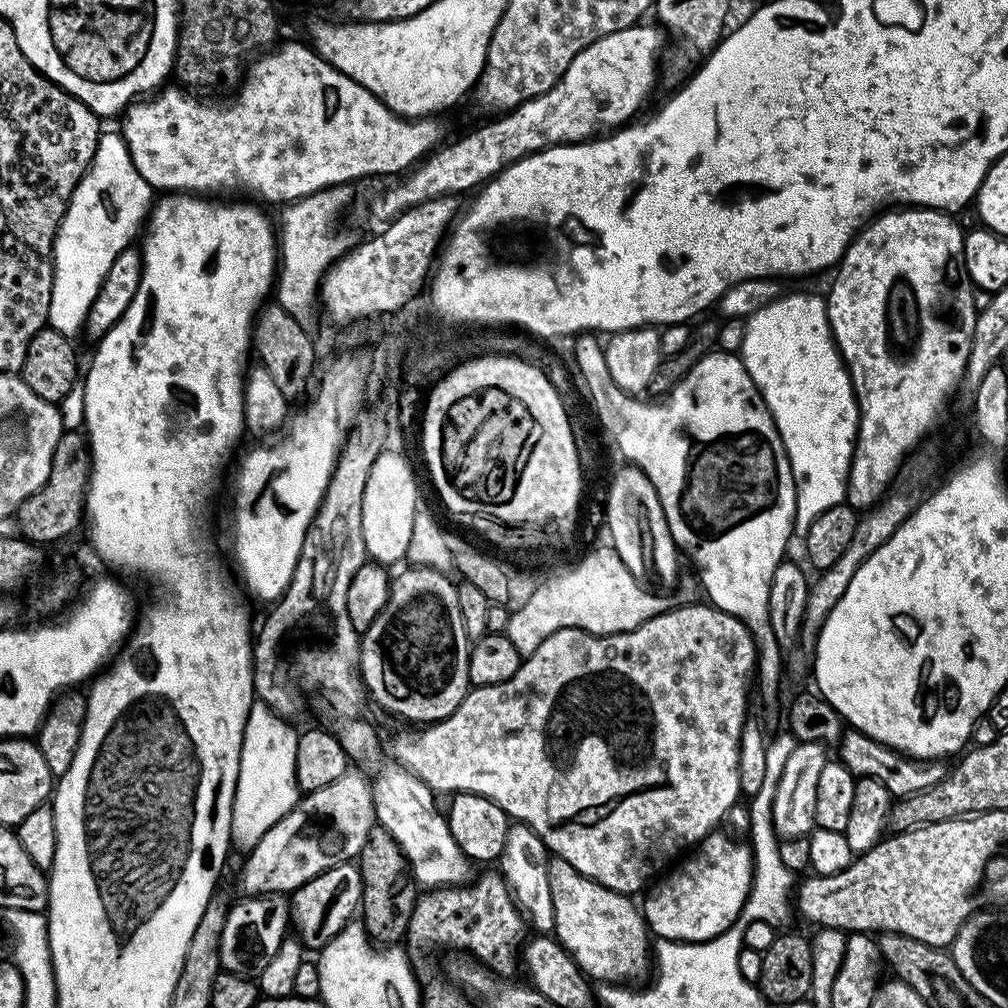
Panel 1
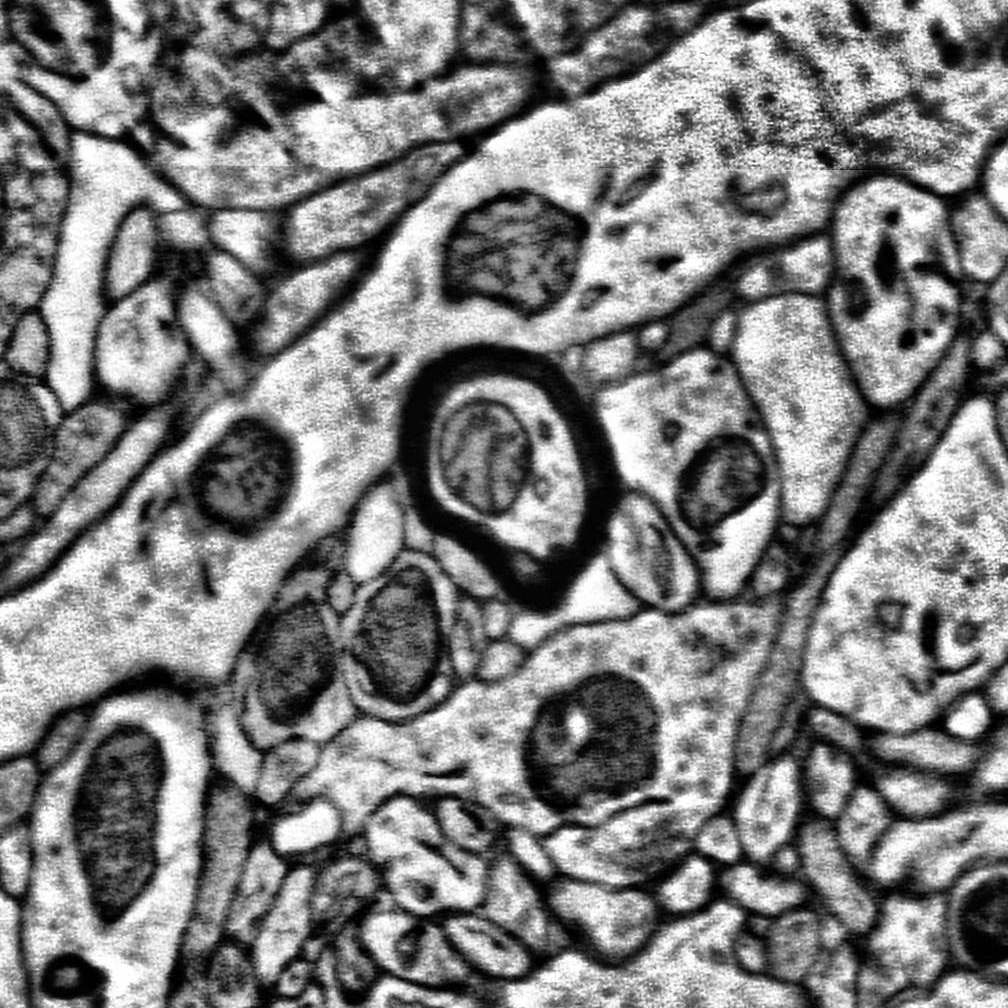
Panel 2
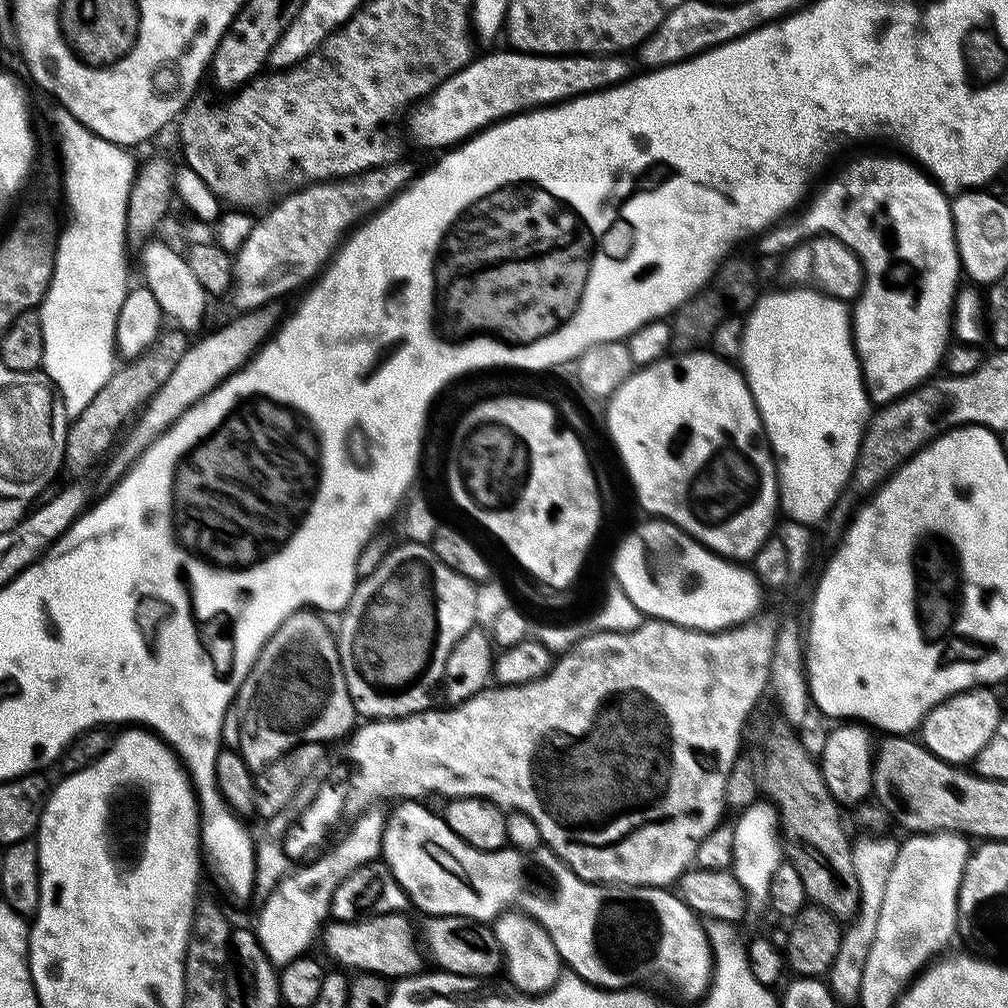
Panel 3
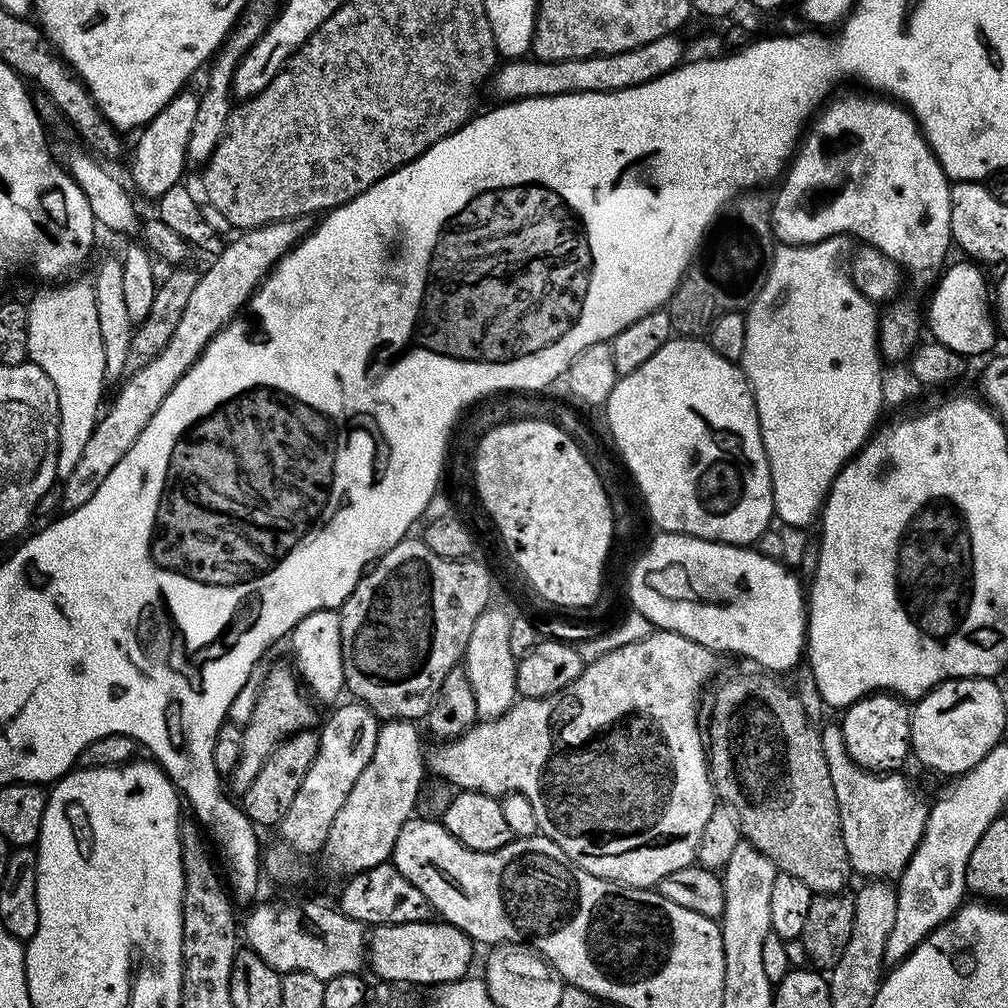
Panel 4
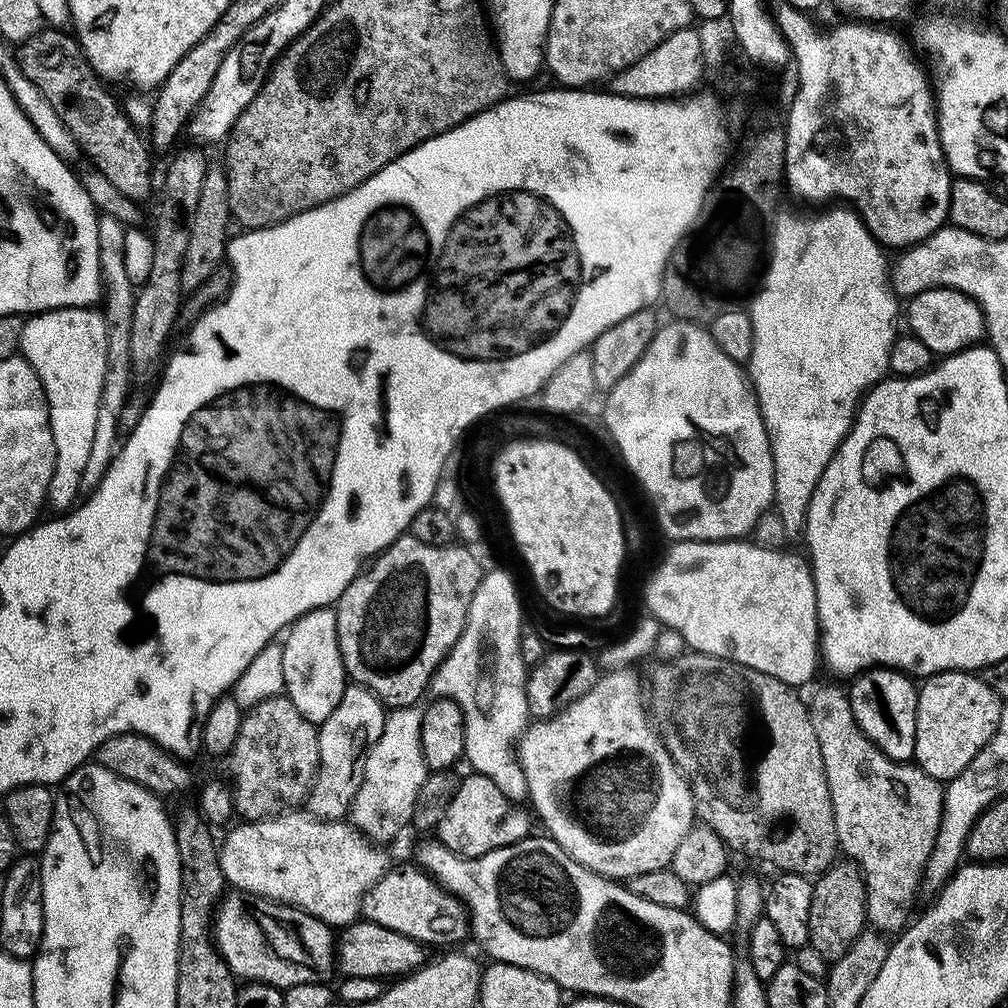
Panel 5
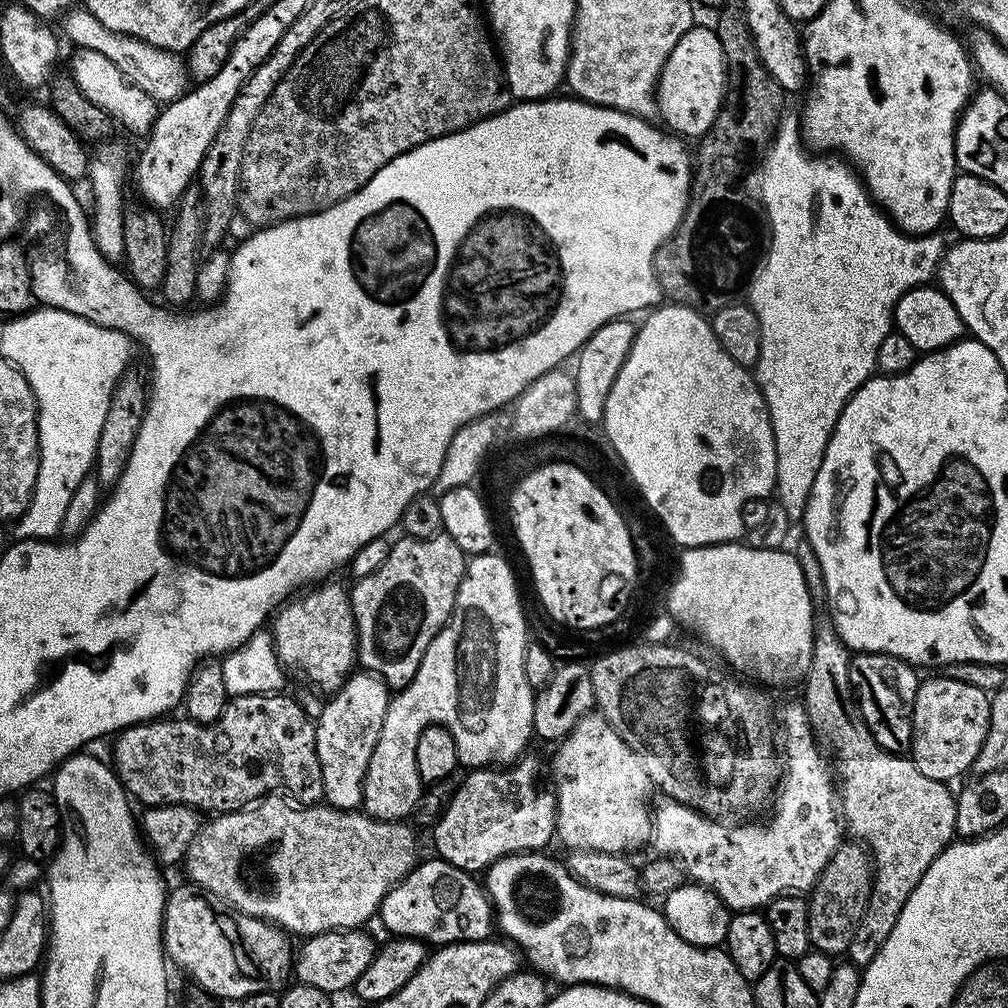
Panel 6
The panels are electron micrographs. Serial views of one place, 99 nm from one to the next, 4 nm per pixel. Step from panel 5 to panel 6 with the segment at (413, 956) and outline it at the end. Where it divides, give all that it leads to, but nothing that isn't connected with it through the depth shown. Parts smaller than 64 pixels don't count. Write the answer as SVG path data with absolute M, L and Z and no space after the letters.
M332 928L328 932L320 932L317 936L307 937L304 944L299 945L294 956L294 976L299 983L318 986L318 990L329 994L344 992L353 987L356 979L374 962L378 940L370 933L358 928Z

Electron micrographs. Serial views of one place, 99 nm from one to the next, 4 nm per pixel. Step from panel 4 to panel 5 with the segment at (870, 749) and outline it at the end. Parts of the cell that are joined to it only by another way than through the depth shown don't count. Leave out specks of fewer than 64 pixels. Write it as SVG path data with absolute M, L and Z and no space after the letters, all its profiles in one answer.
M877 666L851 677L850 684L848 701L862 734L866 734L866 738L870 738L870 742L891 760L911 761L916 741L917 681L895 668Z

